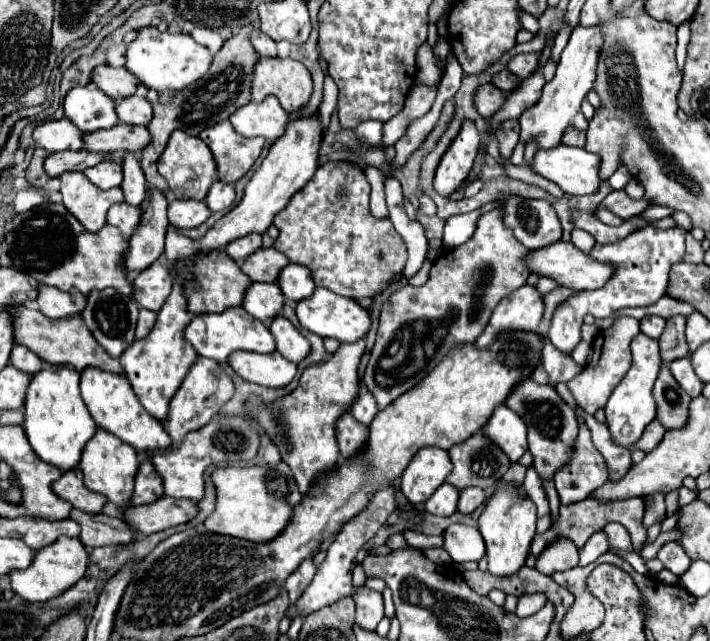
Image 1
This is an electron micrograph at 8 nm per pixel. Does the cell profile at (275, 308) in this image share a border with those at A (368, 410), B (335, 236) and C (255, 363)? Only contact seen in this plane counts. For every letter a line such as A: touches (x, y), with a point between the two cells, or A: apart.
A: apart
B: apart
C: apart

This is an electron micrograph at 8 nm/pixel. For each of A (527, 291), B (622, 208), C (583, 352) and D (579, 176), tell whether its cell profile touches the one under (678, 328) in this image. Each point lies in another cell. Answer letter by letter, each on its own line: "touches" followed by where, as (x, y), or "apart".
A: apart
B: apart
C: apart
D: apart

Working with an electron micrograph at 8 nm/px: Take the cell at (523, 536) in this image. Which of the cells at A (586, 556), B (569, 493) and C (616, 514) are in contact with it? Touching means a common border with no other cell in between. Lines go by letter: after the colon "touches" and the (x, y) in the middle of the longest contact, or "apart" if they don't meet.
A: apart
B: apart
C: touches (531, 545)

